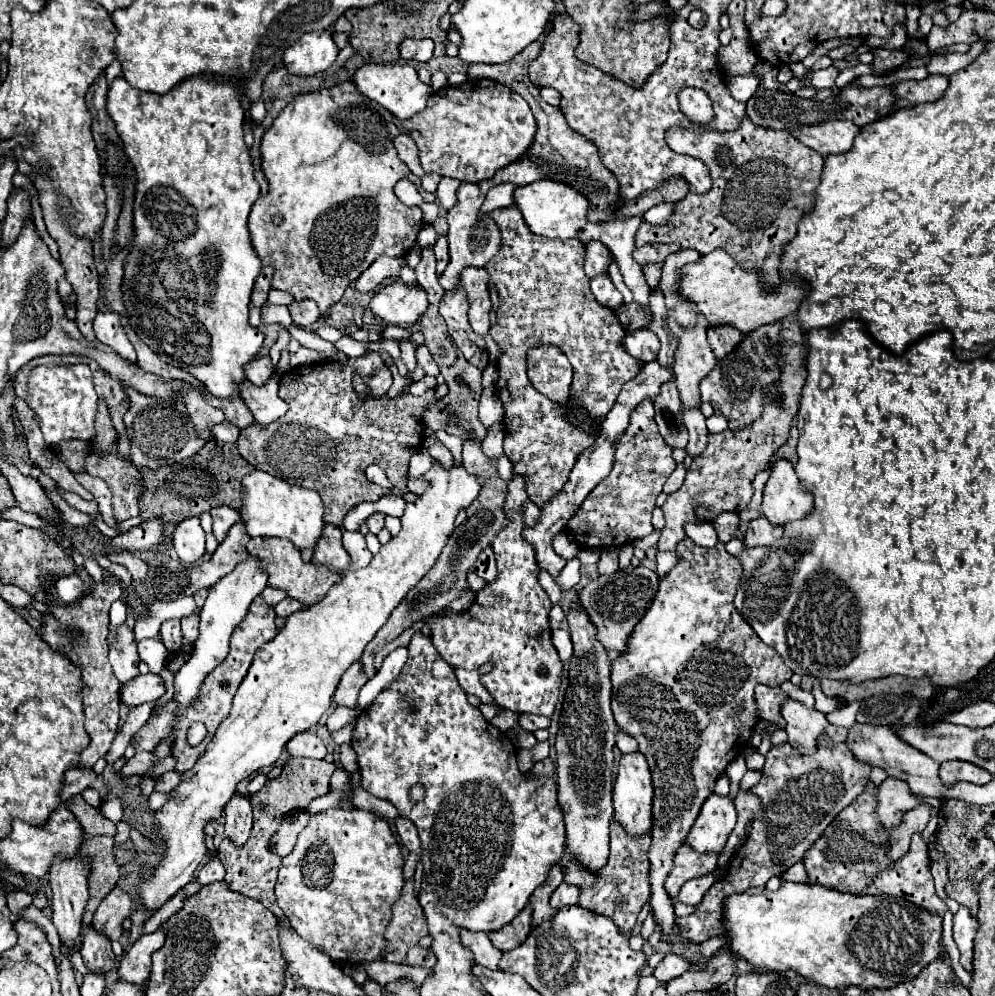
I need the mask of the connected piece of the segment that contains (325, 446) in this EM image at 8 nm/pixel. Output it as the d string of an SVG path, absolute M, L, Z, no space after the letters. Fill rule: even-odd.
M379 352L347 358L347 364L325 362L291 368L279 380L279 396L289 404L289 412L261 430L259 424L241 430L237 440L241 456L257 470L319 492L325 504L325 522L335 526L341 526L347 510L359 502L375 502L387 494L405 496L409 492L409 460L419 450L419 446L407 444L405 440L417 440L417 430L423 430L423 412L437 404L439 398L435 396L435 388L429 388L423 396L405 392L395 398L373 398L367 386L365 400L361 400L353 388L353 376L357 374L369 384L373 374L385 368L389 366ZM369 464L385 470L393 490L381 488L365 478Z

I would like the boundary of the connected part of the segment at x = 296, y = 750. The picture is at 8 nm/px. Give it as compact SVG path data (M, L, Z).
M299 732L297 736L293 736L293 740L289 740L285 750L291 756L309 756L309 758L325 758L327 756L325 744L313 732Z

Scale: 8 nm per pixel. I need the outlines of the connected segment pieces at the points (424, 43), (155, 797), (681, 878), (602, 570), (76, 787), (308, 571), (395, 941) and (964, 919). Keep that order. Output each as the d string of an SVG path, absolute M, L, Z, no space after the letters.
M403 40L399 50L401 58L405 60L417 60L417 62L429 62L433 58L433 40Z
M153 791L153 793L148 798L148 805L151 810L159 810L168 800L170 799L170 793L159 793Z
M683 844L675 856L675 868L665 880L665 890L671 894L671 898L677 898L681 886L695 878L695 876L707 876L709 872L717 870L717 858L719 854L707 852L701 856L701 852L693 852L689 844Z
M605 548L601 552L601 560L599 560L599 574L613 574L619 564L617 564L617 554L619 554L619 548Z
M71 768L65 772L65 784L63 784L63 802L67 802L71 796L81 794L89 784L97 780L97 774L91 768Z
M251 538L247 544L247 552L257 558L259 568L265 570L269 574L269 586L271 588L279 588L285 590L289 598L301 602L305 608L321 602L325 598L325 594L329 592L329 588L341 580L341 572L333 572L331 568L325 566L315 566L315 564L305 564L301 560L301 554L297 552L297 548L289 542L289 540L281 540L281 538Z
M411 878L405 882L401 898L393 904L393 918L385 932L385 938L389 942L385 950L385 960L389 962L403 964L409 948L413 948L427 934L425 914L413 890L415 880Z
M959 908L959 912L953 916L953 938L957 942L957 948L961 952L961 966L971 972L973 970L973 940L977 934L977 920L969 916L967 908Z

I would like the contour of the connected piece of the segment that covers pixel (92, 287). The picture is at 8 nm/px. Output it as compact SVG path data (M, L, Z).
M19 160L19 172L29 176L33 180L33 184L37 186L39 194L41 194L41 210L43 210L43 218L45 218L45 224L47 224L47 232L53 236L53 240L59 246L61 264L67 272L65 278L69 280L69 284L73 286L73 290L77 294L75 324L87 340L97 340L95 332L93 332L93 318L97 314L95 302L97 302L97 296L99 296L99 274L97 274L95 264L93 264L91 240L85 240L83 236L73 236L73 232L69 232L69 224L61 224L61 216L57 216L57 192L53 192L53 186L49 184L49 176L45 176L43 172L33 172L33 168L29 168L29 164L25 164L25 160Z

